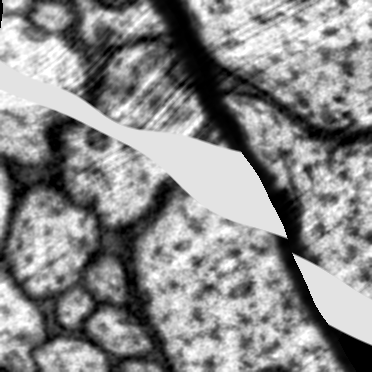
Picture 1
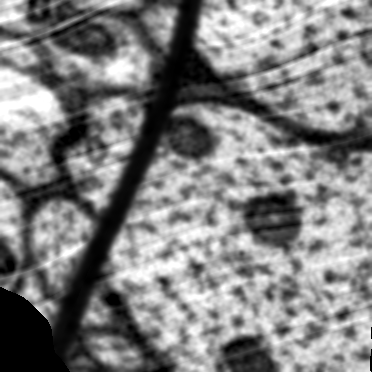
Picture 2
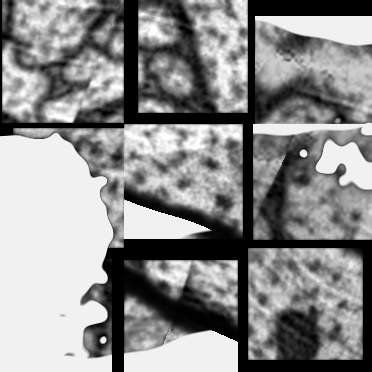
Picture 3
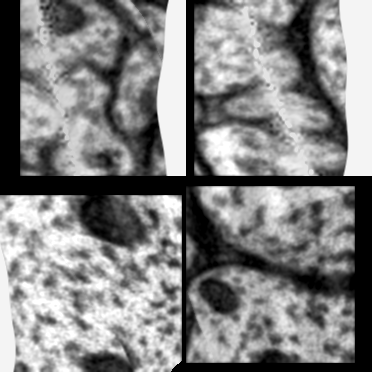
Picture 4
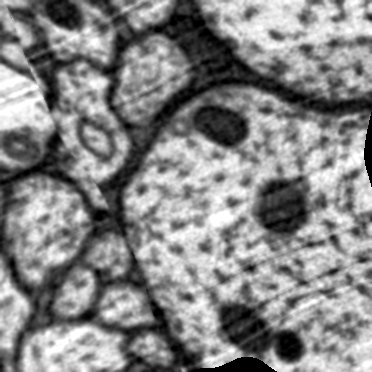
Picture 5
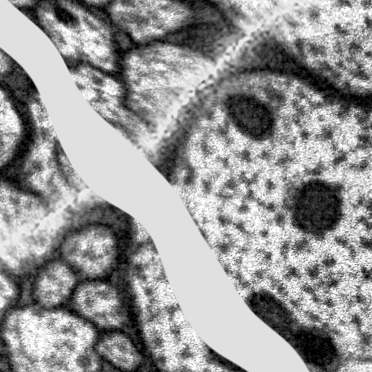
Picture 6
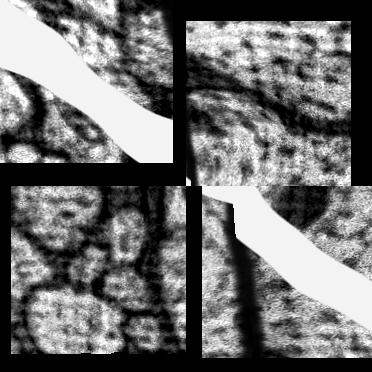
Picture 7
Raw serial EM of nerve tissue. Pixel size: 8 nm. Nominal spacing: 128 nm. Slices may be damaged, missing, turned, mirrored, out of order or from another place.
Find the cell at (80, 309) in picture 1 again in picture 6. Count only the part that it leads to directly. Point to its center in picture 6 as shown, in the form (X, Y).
(55, 284)

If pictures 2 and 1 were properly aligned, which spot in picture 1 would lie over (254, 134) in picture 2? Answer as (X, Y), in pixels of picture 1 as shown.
(274, 123)

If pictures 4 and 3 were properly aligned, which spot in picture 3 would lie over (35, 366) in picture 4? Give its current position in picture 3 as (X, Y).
(228, 81)

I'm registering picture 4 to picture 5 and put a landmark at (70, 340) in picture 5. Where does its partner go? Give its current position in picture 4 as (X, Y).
(242, 136)

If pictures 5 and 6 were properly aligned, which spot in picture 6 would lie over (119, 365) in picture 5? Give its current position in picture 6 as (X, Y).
(90, 366)

